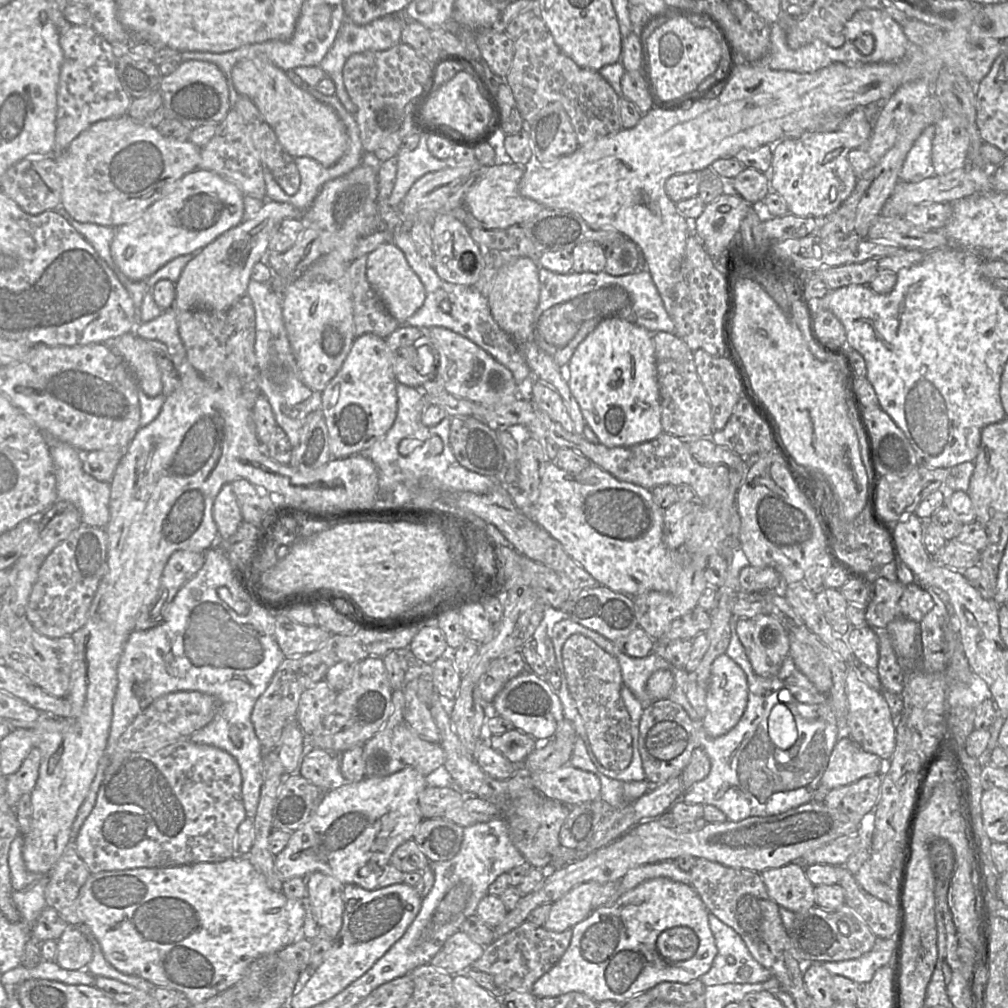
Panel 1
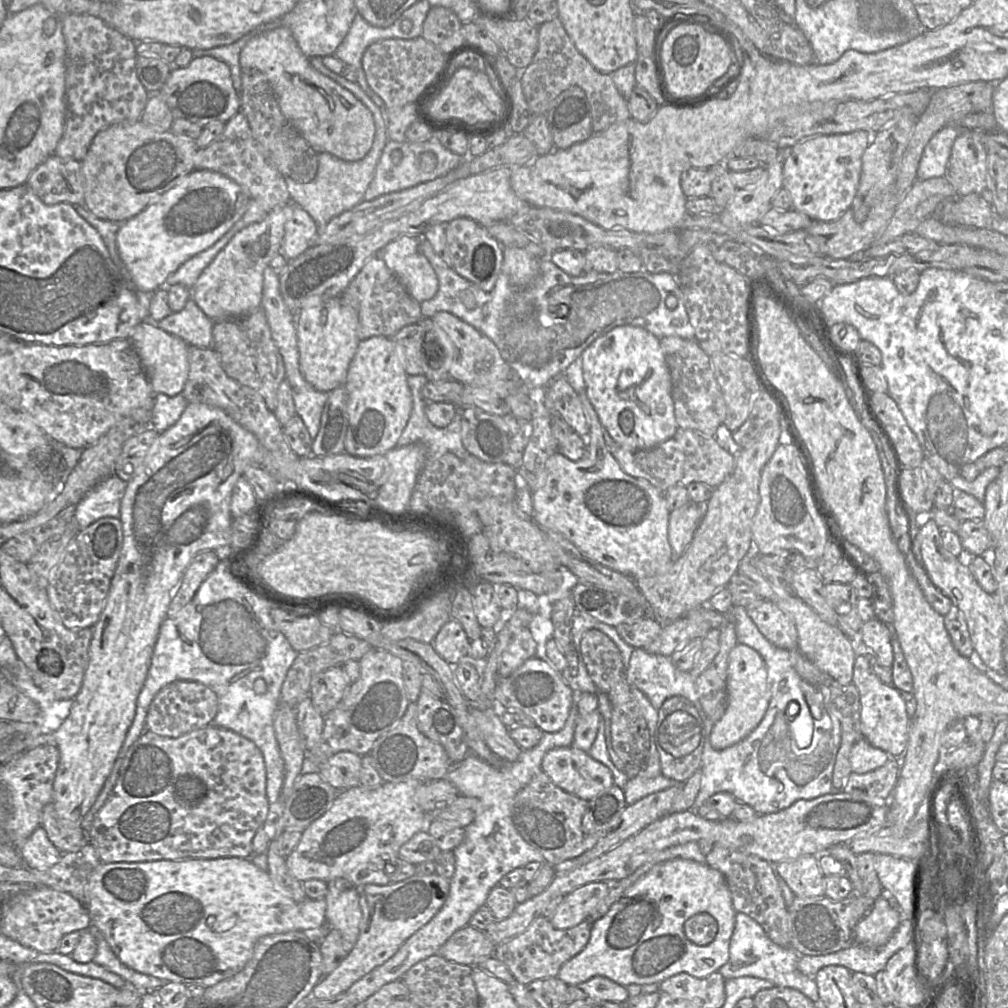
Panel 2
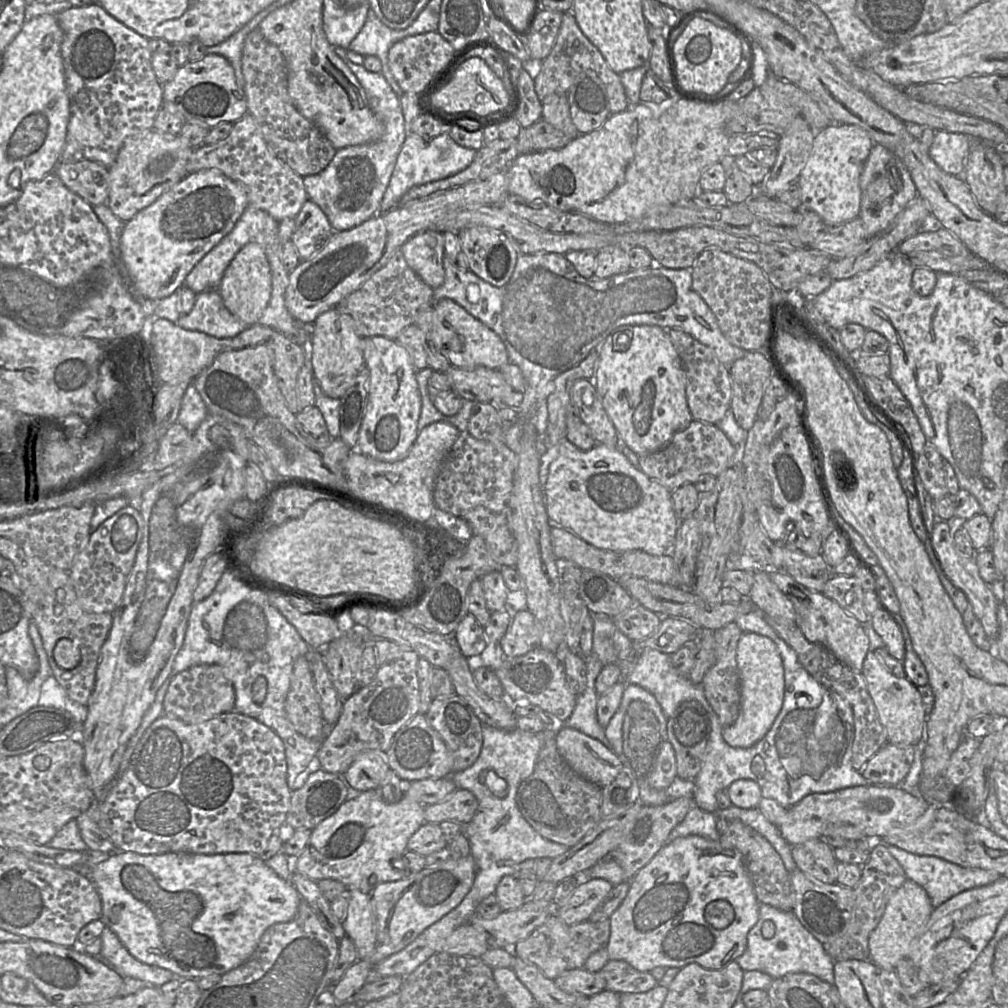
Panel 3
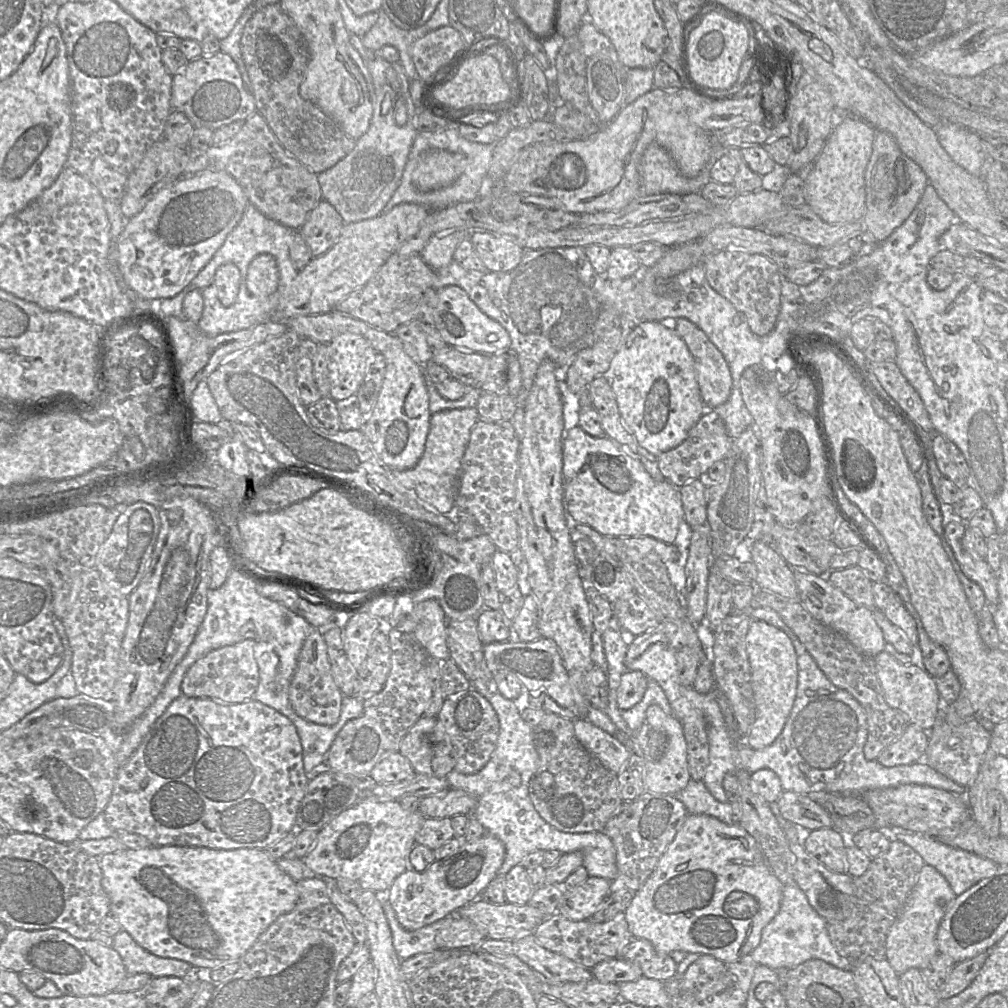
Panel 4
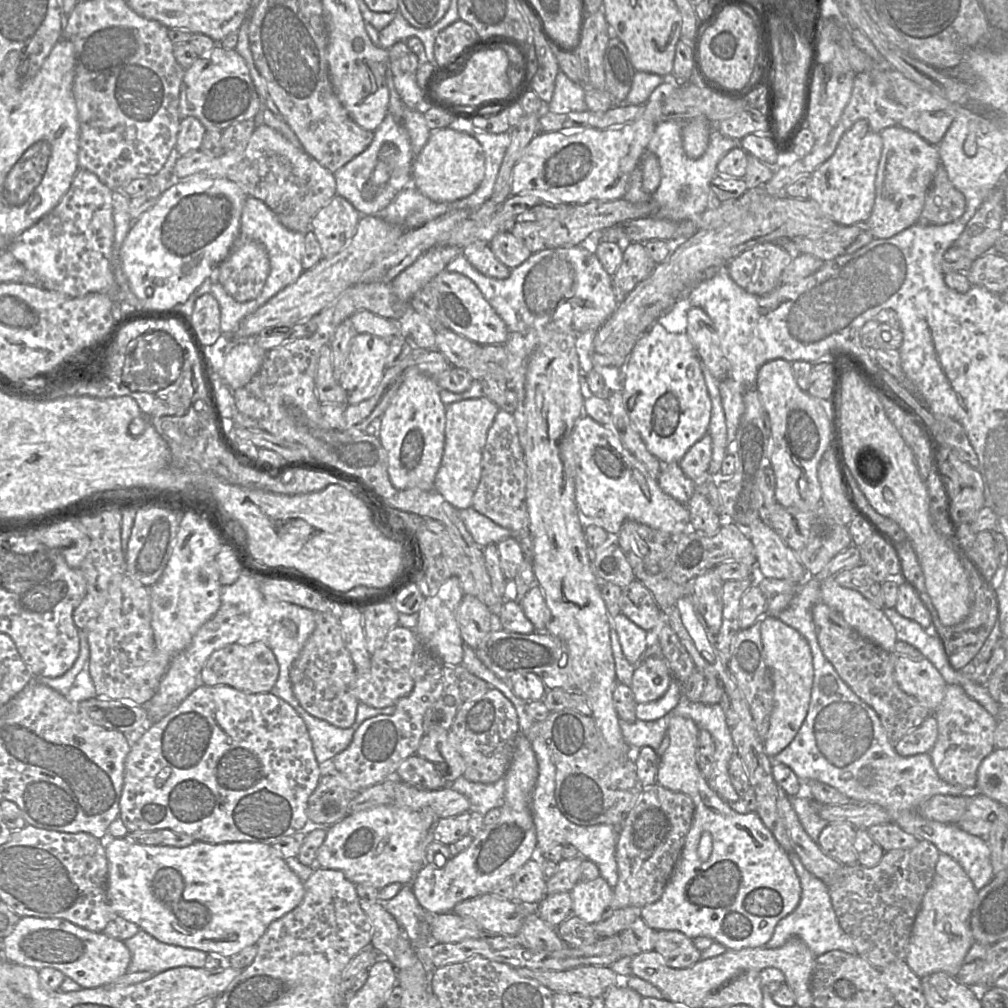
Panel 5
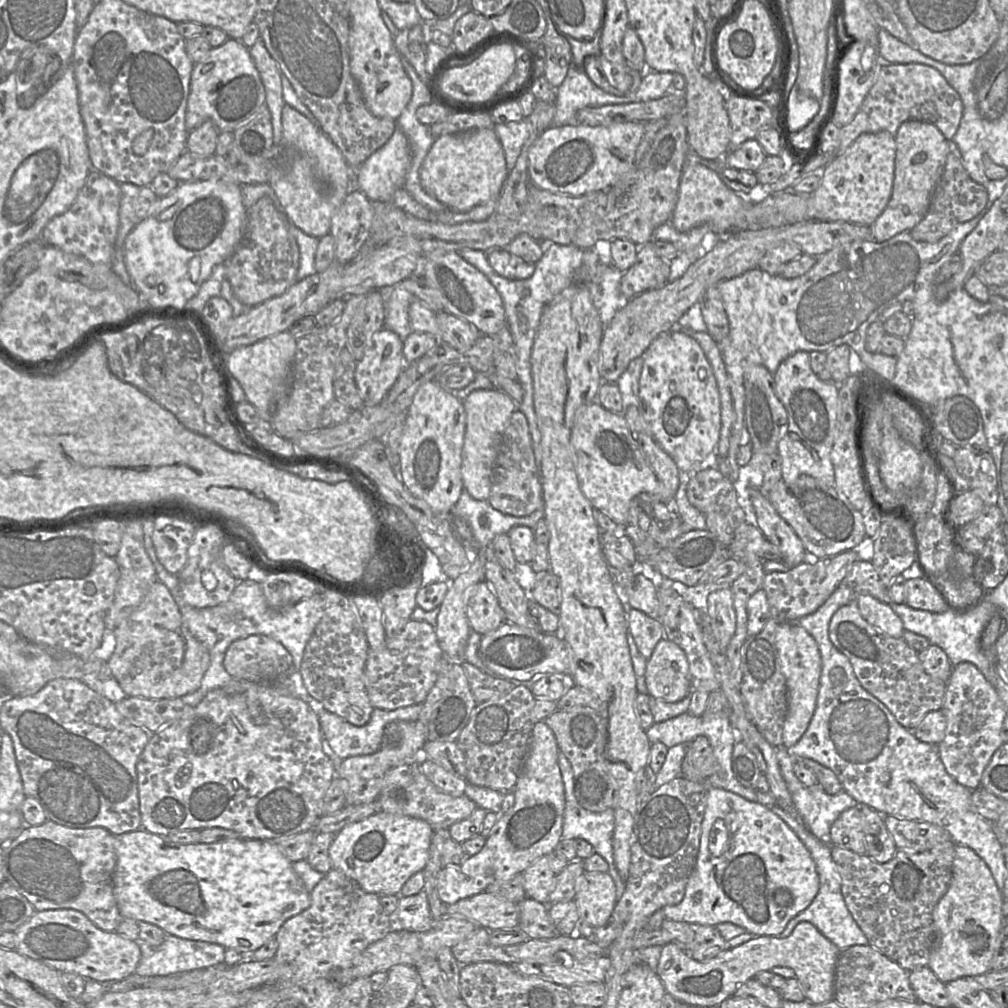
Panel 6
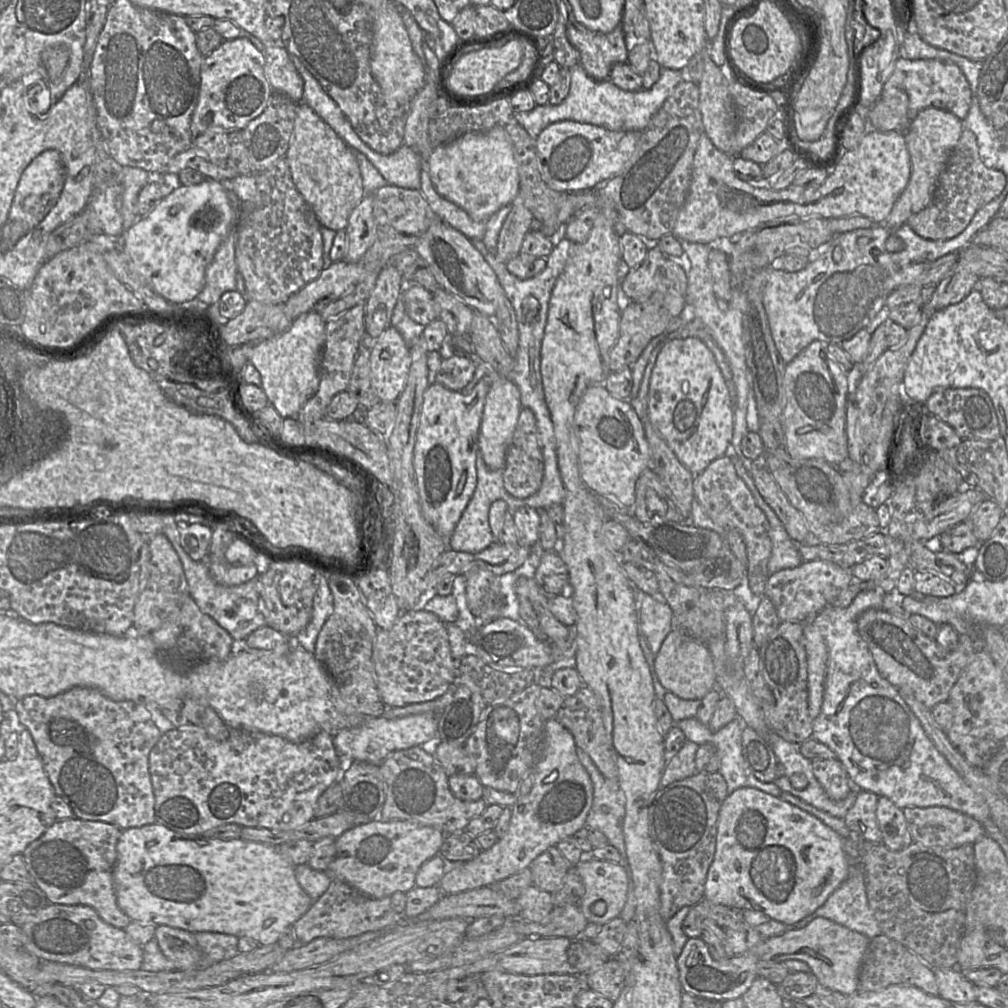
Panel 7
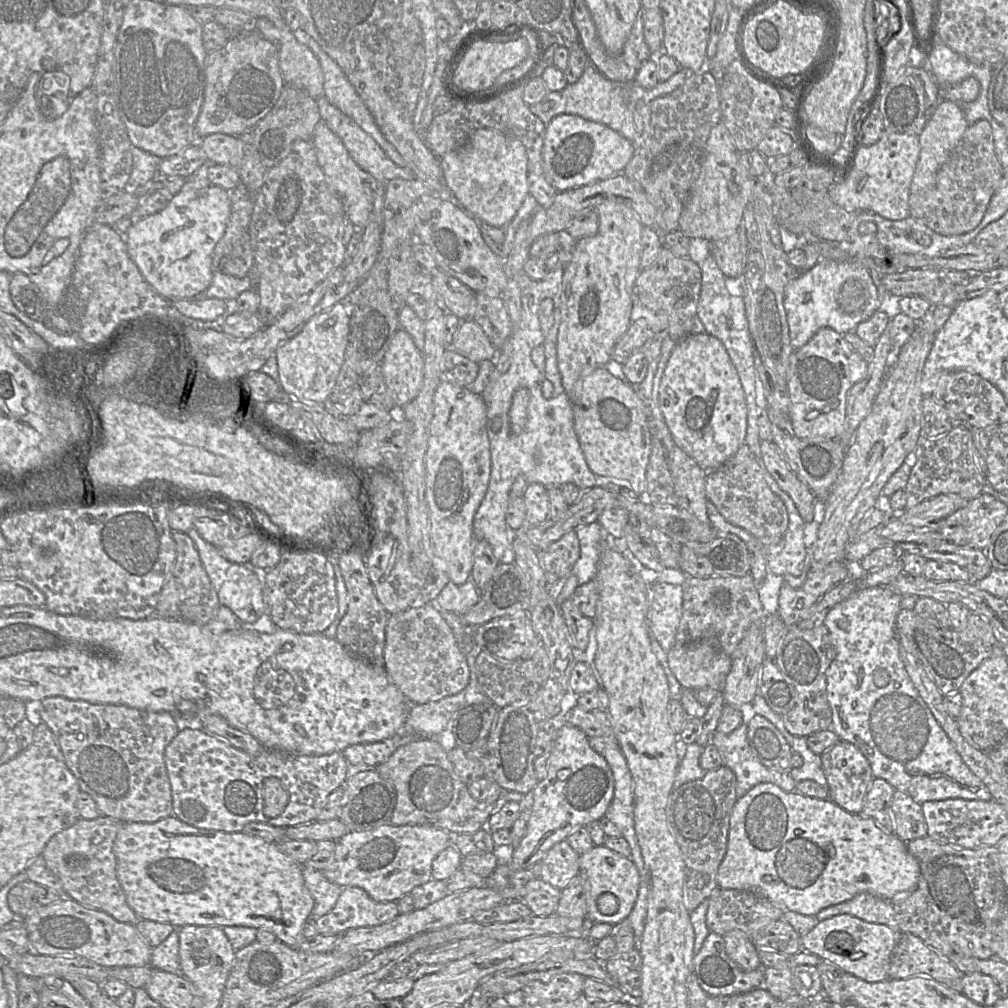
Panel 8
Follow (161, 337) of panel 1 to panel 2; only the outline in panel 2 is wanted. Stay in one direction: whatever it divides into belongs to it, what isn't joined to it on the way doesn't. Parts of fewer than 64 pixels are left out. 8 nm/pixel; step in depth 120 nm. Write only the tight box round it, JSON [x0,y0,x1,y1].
[156,297,214,348]

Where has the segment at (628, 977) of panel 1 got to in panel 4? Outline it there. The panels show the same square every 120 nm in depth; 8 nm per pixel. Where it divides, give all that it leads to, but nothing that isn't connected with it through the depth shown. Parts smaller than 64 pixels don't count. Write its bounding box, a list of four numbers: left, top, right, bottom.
[623,814,783,963]

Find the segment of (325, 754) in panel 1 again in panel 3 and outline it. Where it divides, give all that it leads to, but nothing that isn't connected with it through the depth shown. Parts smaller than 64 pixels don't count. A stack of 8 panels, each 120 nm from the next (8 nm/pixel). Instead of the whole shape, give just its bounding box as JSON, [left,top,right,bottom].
[342,751,390,791]

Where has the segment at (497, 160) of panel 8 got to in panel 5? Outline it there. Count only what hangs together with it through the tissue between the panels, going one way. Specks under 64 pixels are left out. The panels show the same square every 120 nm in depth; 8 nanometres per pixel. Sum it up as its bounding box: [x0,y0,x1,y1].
[411,128,485,202]

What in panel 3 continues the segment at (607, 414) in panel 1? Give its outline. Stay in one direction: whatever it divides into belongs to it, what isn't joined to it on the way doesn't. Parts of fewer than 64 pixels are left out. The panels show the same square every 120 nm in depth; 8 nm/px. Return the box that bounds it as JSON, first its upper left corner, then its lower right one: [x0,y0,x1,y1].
[593,325,694,456]

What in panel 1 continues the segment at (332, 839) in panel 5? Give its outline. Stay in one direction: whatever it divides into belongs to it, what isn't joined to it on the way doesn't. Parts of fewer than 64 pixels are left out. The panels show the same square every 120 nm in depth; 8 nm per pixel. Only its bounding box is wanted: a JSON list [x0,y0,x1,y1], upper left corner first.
[275,766,430,890]

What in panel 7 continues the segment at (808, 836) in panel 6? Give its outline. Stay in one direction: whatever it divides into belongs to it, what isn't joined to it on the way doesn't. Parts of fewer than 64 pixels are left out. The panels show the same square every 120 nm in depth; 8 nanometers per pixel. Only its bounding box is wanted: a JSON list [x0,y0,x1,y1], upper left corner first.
[790,863,882,939]

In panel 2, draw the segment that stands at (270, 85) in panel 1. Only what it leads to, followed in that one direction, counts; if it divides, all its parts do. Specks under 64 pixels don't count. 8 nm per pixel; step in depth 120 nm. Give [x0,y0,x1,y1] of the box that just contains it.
[239,27,376,161]

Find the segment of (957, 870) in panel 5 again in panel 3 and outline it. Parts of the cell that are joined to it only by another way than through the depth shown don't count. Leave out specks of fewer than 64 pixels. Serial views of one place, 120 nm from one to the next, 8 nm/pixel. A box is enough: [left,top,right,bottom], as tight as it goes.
[869,879,934,971]

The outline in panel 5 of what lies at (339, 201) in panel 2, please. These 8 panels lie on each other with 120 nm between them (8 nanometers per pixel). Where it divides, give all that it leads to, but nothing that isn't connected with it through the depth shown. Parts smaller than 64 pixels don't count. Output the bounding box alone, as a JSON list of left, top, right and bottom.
[334,42,419,216]

